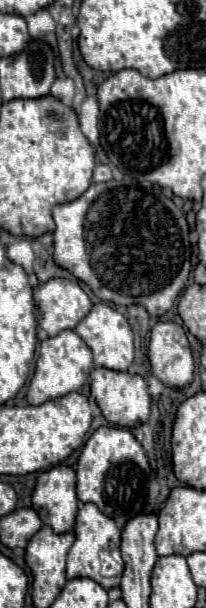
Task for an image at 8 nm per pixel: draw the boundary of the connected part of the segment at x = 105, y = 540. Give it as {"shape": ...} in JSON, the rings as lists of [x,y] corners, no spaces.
{"shape":[[[83,504],[77,512],[77,520],[75,520],[75,544],[71,546],[69,554],[67,554],[67,580],[73,578],[91,578],[95,582],[99,582],[105,590],[117,588],[119,586],[119,578],[103,578],[99,574],[99,552],[105,548],[109,550],[115,558],[119,558],[119,546],[121,546],[121,530],[117,528],[117,524],[107,518],[105,514],[101,514],[97,510],[95,504]]]}

